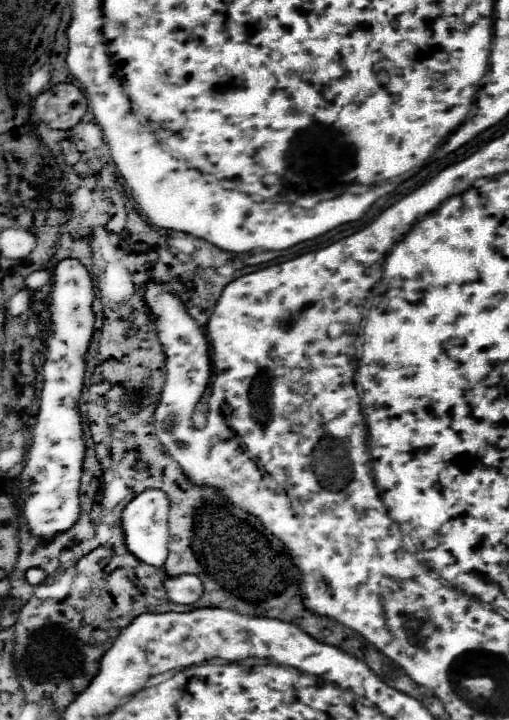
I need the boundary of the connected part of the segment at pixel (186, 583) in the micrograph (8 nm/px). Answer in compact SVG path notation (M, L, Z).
M178 576L178 578L168 578L164 582L164 588L166 588L166 594L168 594L168 600L172 602L178 602L178 604L194 604L202 592L204 592L204 586L198 576Z

